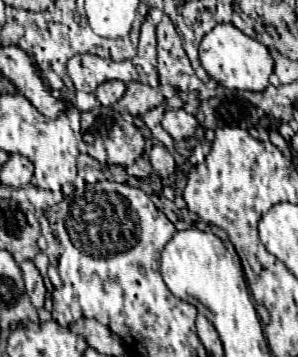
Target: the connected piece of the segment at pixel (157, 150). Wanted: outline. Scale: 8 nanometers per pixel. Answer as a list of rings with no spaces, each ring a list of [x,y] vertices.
[[[154,145],[150,151],[150,163],[154,173],[158,173],[160,177],[168,177],[174,173],[174,159],[172,155],[166,151],[166,147],[162,145]]]

